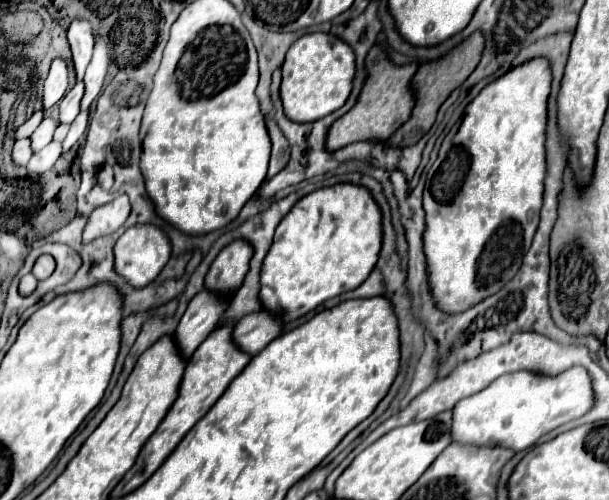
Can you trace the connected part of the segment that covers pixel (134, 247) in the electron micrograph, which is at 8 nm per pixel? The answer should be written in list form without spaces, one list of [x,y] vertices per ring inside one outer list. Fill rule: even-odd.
[[[135,224],[125,230],[125,234],[117,240],[115,244],[115,270],[133,286],[141,288],[153,282],[161,268],[169,262],[171,258],[171,242],[167,234],[151,224]]]

